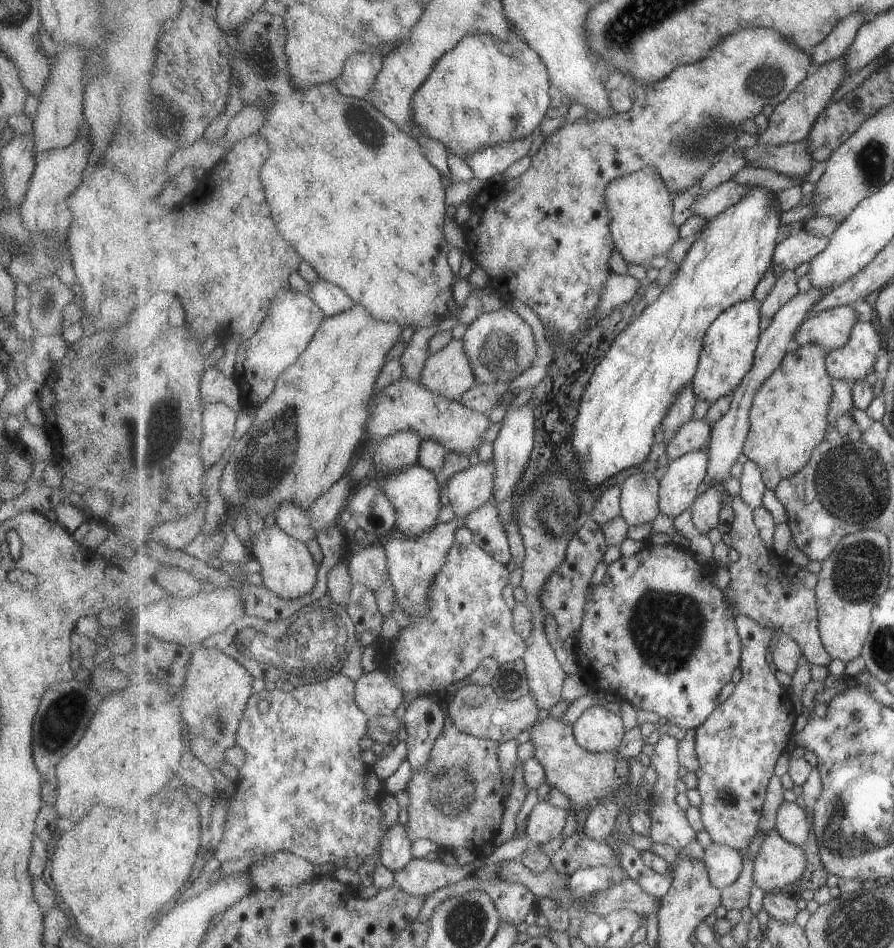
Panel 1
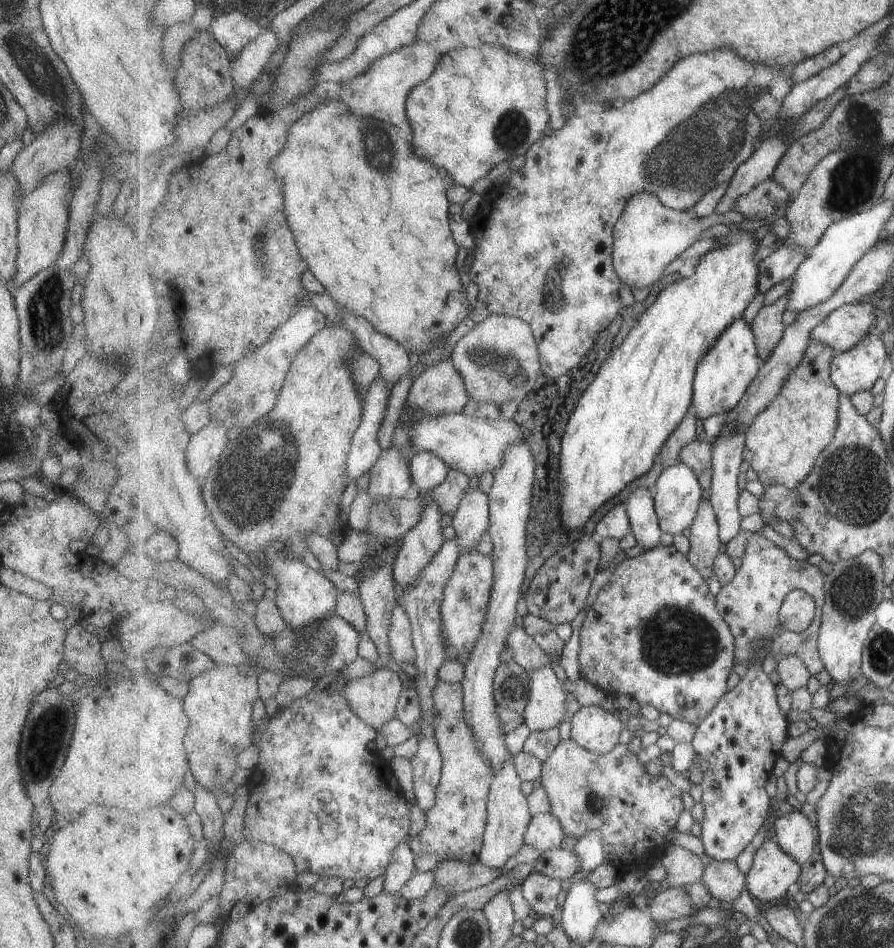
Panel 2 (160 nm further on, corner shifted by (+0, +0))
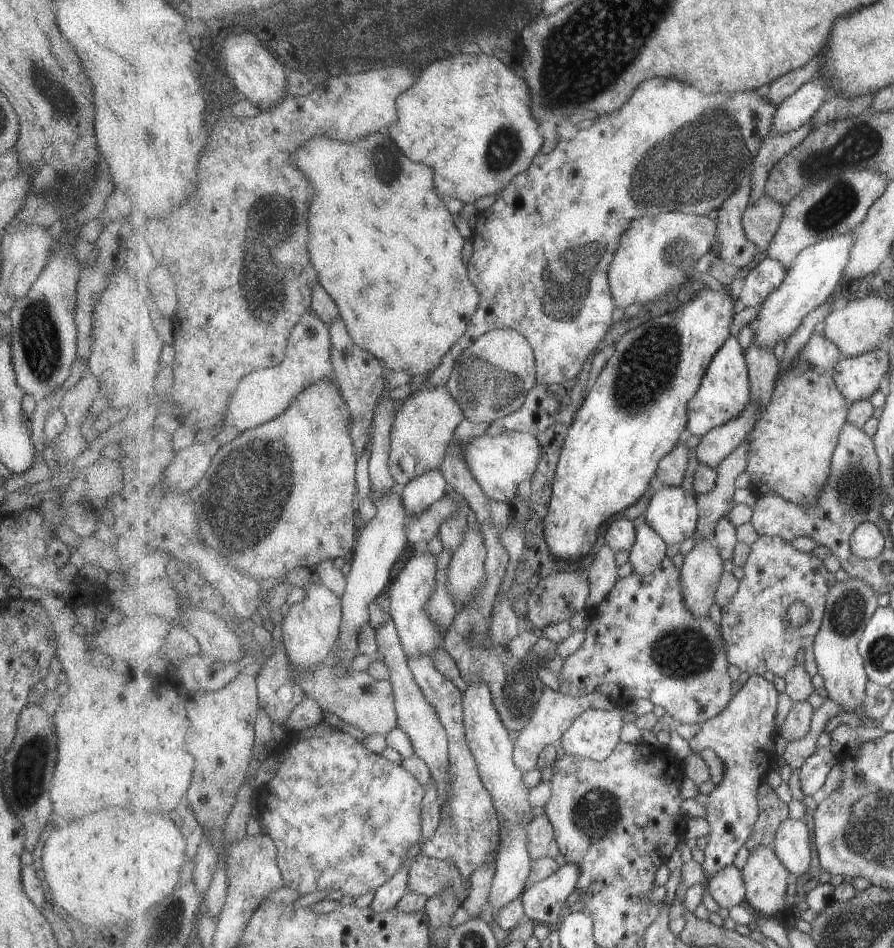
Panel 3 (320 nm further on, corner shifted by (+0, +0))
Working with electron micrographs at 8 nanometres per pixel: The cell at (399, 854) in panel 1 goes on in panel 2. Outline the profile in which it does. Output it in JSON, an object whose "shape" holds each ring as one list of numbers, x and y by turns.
{"shape":[[401,842,395,848,395,855,391,860,391,865,388,867,385,875,385,890,389,894,400,894,401,888,413,878,417,871,415,860,416,853,412,850,411,843]]}

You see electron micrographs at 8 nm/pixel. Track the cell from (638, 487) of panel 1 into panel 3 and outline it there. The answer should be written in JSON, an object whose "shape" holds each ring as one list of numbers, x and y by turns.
{"shape":[[645,515,634,520,637,541,630,551,630,565,638,574,653,573,667,557,667,542,650,526]]}

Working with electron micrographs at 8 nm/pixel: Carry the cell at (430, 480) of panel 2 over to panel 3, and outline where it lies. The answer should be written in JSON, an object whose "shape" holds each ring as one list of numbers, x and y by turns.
{"shape":[[439,469,426,472,401,488,405,508,410,510,410,516,413,517,425,513,434,502,441,500,448,492,447,479]]}

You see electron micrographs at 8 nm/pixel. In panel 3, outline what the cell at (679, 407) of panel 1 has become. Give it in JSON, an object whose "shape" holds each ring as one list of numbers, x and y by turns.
{"shape":[[687,432,686,434,685,434,685,436,681,439,681,440,679,440,679,442,677,442,677,446,675,446,675,448,673,448,673,450,671,450,671,453,670,454,667,454,667,457,666,458,663,458,663,461,661,462,661,464,659,464,659,470,657,470,657,478,659,479,659,480,661,480,661,482,662,482,662,484,663,484,663,487,665,487,665,486,681,486,681,484,683,484,683,480,685,480,685,474,687,474,687,468,689,468,689,464,691,464,691,458,689,458,689,446,687,446,687,442,685,442,686,441,686,439,685,439,685,437,688,435,689,433]]}

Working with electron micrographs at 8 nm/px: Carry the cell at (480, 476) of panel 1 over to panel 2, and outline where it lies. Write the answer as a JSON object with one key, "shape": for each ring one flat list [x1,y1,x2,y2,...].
{"shape":[[478,486,467,488,453,518,461,552,487,548,484,535,490,530,491,523,488,494]]}

